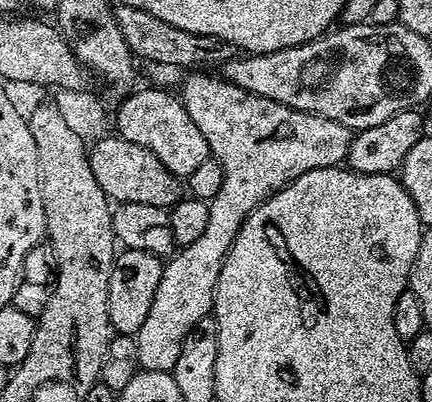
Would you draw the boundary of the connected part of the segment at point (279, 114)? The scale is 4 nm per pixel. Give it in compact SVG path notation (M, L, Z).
M196 70L184 80L184 89L178 92L181 100L184 101L184 109L186 114L190 114L190 118L194 121L194 126L198 126L198 130L202 130L202 138L206 138L208 150L211 159L217 160L222 166L224 177L222 178L222 187L219 188L218 194L214 194L214 198L208 201L208 209L210 210L210 219L206 222L206 231L204 231L197 241L185 244L165 263L162 270L162 282L158 282L158 291L154 294L154 302L150 305L150 314L146 314L146 322L142 322L142 326L137 330L135 339L137 342L137 362L139 367L145 372L171 372L174 362L178 362L178 354L182 354L182 342L186 342L186 334L190 334L190 330L194 330L194 326L198 326L198 322L202 322L202 318L210 315L212 303L214 302L214 294L218 286L218 274L222 274L222 266L226 262L226 254L230 250L230 246L234 246L234 242L238 238L238 230L242 230L242 226L246 222L248 215L259 206L263 200L268 200L280 188L285 188L287 184L294 178L298 178L302 174L306 174L315 168L335 168L343 165L348 159L348 151L352 145L354 135L353 129L342 126L342 122L334 122L330 118L322 118L315 116L309 112L299 112L290 106L282 106L282 102L270 102L270 98L262 98L258 94L250 94L250 90L242 90L242 86L234 86L223 75L216 74L211 76L211 71Z

